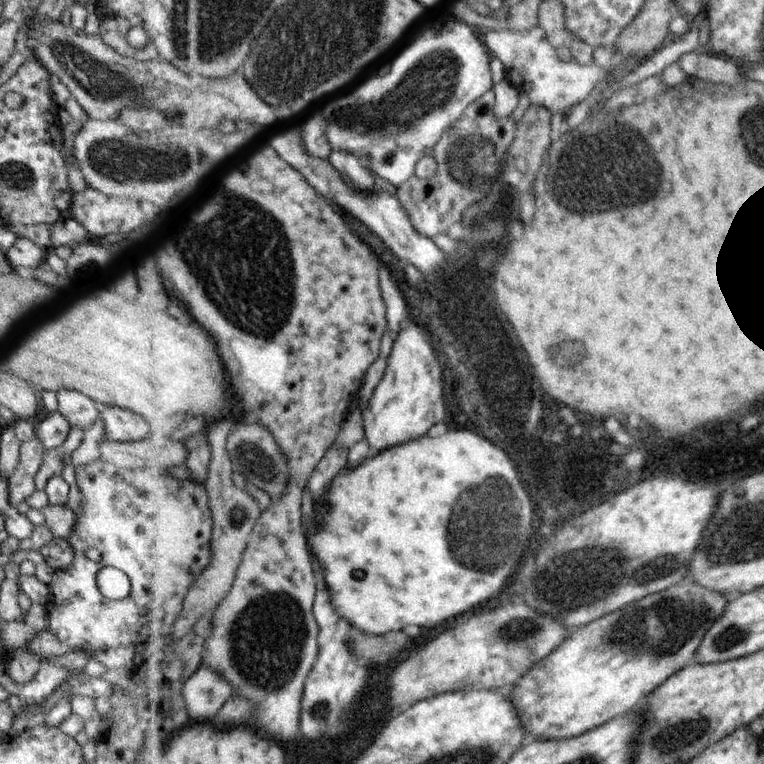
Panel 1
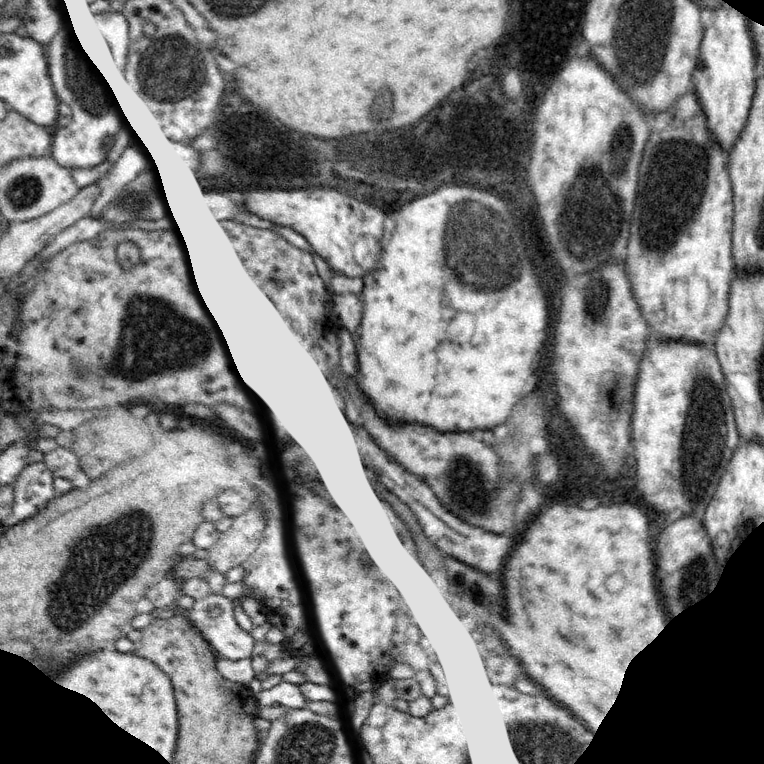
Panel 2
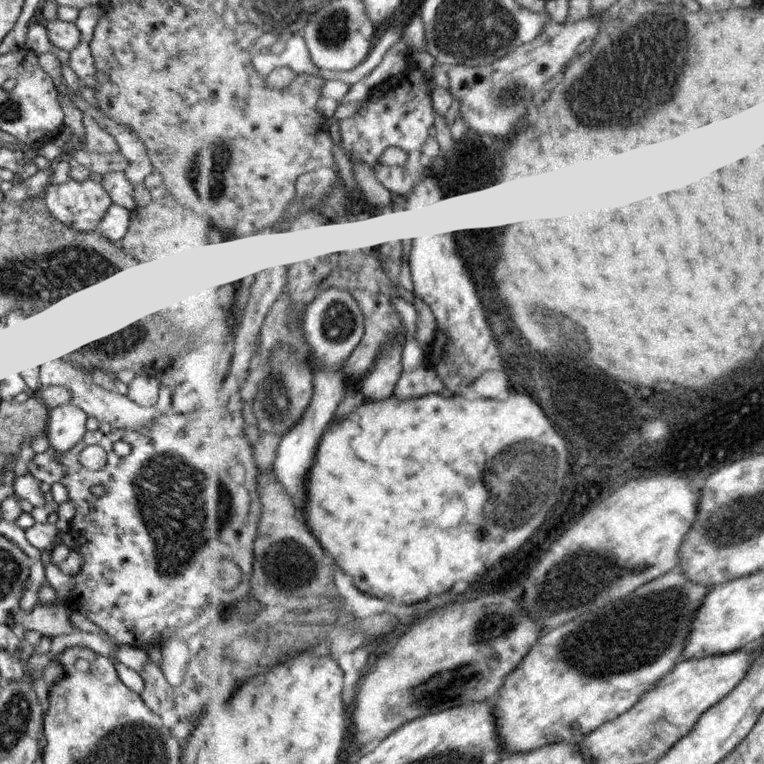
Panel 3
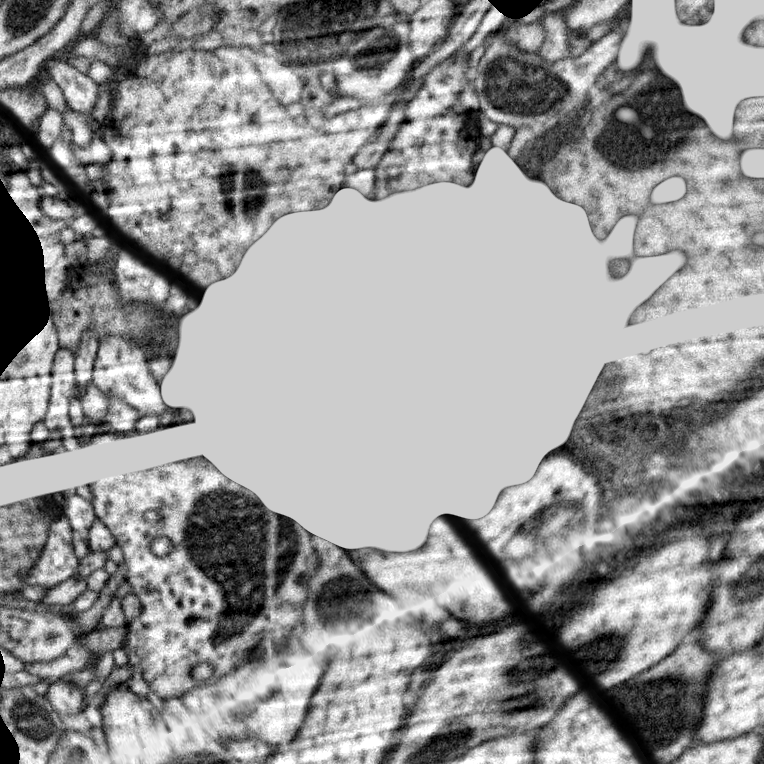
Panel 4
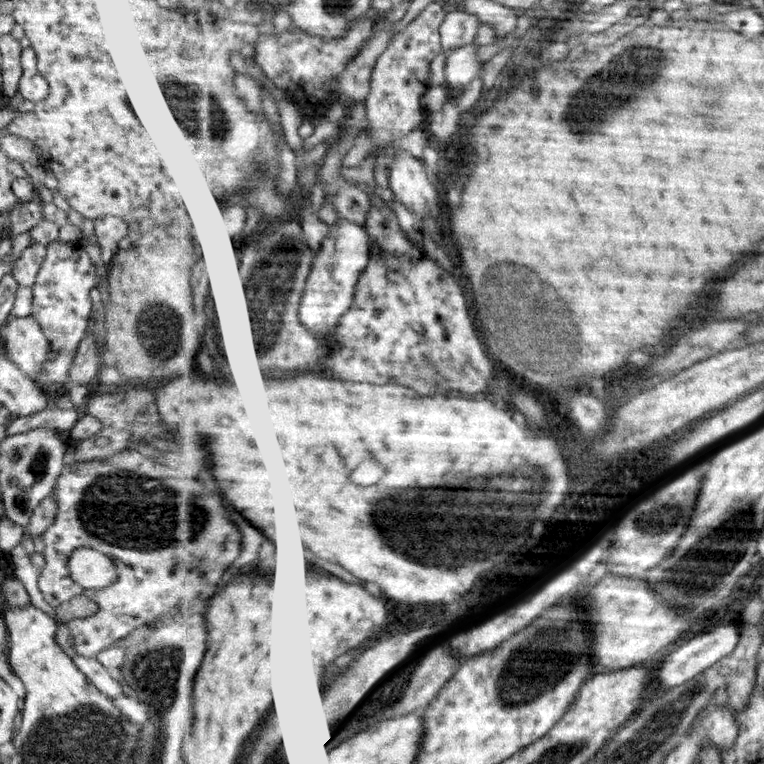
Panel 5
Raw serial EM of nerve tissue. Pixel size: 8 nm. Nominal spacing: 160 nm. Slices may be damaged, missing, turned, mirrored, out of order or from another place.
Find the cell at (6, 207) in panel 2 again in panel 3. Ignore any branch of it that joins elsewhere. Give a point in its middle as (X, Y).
(341, 36)

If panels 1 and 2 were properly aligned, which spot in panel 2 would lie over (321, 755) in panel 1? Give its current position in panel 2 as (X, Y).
(631, 484)

